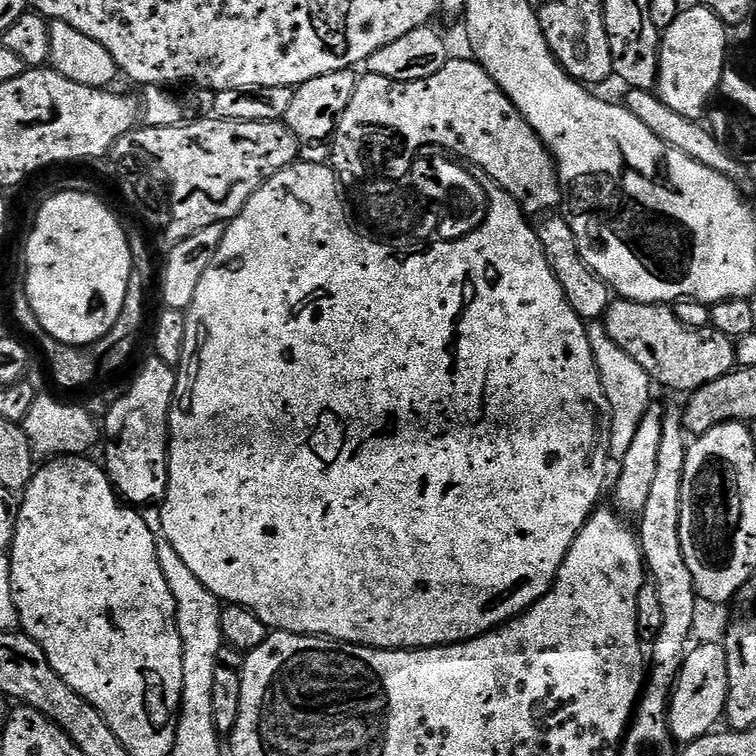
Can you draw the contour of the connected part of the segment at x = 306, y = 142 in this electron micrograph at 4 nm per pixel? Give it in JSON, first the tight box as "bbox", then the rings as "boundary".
{"bbox":[283,70,357,163],"boundary":[[[338,70],[330,74],[322,74],[318,78],[310,78],[310,82],[299,85],[293,91],[290,110],[286,110],[283,123],[287,124],[288,129],[296,135],[298,156],[303,163],[329,163],[330,148],[325,142],[331,141],[337,122],[342,118],[346,106],[350,106],[350,98],[354,98],[357,79],[355,71]]]}

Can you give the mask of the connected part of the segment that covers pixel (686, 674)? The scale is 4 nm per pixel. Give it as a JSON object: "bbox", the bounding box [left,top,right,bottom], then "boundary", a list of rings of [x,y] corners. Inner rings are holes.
{"bbox":[667,643,728,745],"boundary":[[[723,643],[700,644],[693,652],[691,649],[684,657],[684,664],[670,692],[667,722],[672,730],[673,741],[686,745],[709,735],[719,725],[716,723],[724,720],[727,697],[728,671]]]}

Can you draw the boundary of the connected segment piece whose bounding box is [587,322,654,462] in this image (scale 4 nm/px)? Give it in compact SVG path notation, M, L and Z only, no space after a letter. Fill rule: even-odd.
M592 322L587 325L588 337L590 338L590 350L594 354L596 369L600 375L600 385L604 391L604 397L608 403L608 455L613 461L623 461L626 450L634 442L634 434L638 434L638 425L646 414L646 410L653 403L652 391L654 385L651 378L606 334L603 323Z

